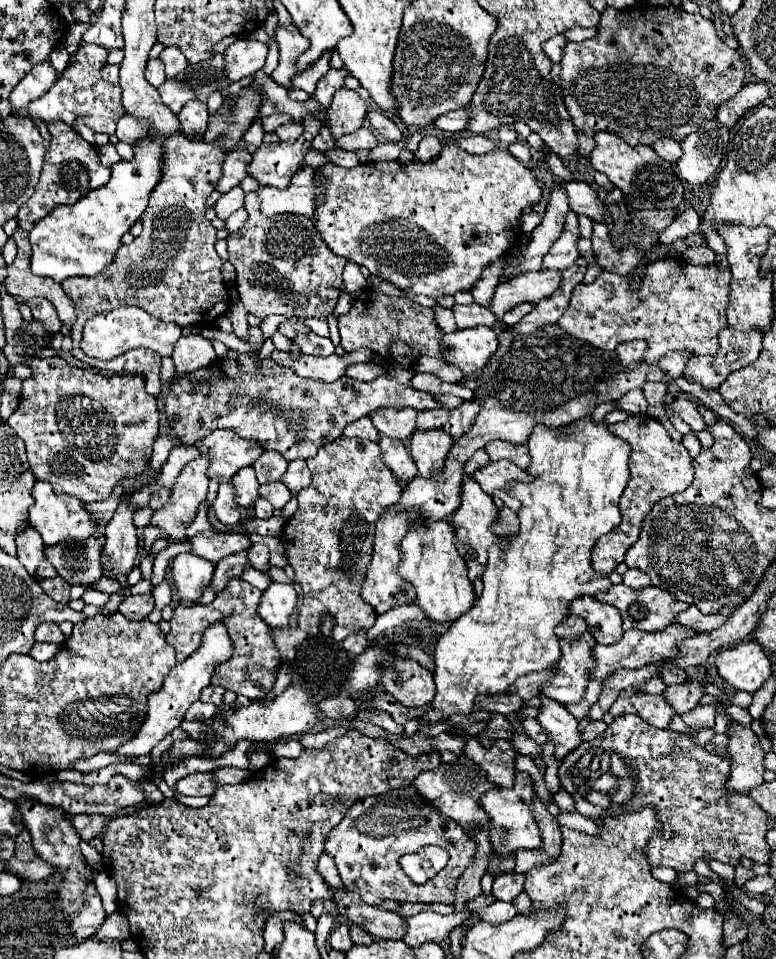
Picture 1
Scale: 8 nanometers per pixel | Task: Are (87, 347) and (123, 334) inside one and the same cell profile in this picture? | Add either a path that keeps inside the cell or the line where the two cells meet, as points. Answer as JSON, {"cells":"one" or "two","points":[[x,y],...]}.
{"cells":"one","points":[[105,340]]}

